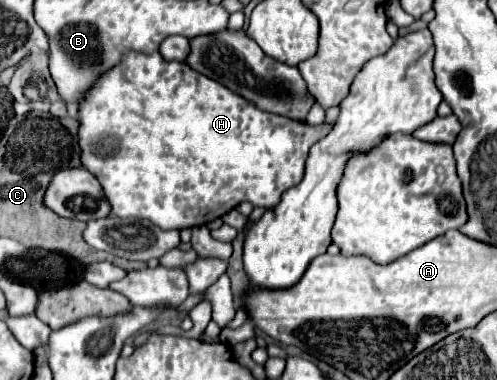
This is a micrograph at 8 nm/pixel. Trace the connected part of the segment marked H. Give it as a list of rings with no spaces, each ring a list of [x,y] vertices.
[[[131,52],[127,58],[121,60],[121,64],[117,64],[111,72],[101,76],[97,80],[97,84],[89,90],[89,94],[85,94],[85,98],[81,100],[79,122],[81,122],[81,126],[79,126],[79,146],[83,150],[81,162],[103,186],[103,192],[105,192],[107,200],[111,202],[113,214],[119,216],[119,218],[131,218],[131,216],[133,218],[145,218],[145,220],[151,220],[153,224],[157,224],[163,230],[169,230],[169,228],[183,230],[183,228],[209,224],[211,220],[221,218],[229,210],[237,208],[241,202],[251,202],[253,206],[259,206],[259,208],[265,208],[265,210],[275,208],[279,204],[281,194],[303,180],[309,146],[313,146],[317,140],[325,138],[327,132],[333,128],[333,124],[311,126],[311,124],[301,122],[301,120],[291,120],[291,118],[285,118],[285,116],[263,112],[257,106],[253,106],[251,102],[247,102],[245,98],[241,98],[235,92],[231,92],[229,88],[225,88],[223,84],[195,72],[187,64],[165,62],[159,52],[153,52],[153,54]]]

